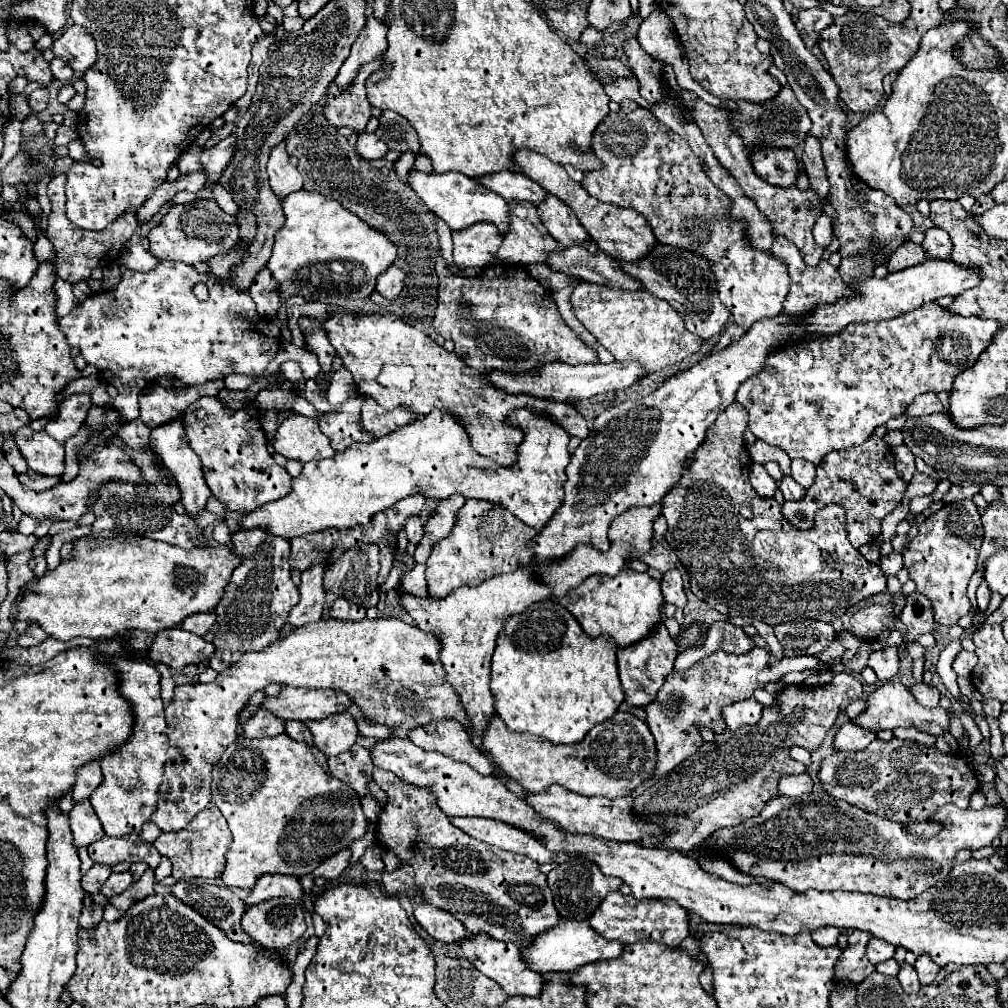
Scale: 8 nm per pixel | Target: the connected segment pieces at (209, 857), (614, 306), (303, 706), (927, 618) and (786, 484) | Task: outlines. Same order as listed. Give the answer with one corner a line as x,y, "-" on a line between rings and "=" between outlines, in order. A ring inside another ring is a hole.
210,803
206,809
202,809
190,823
188,827
180,831
170,831
162,833
156,841
154,847
160,851
160,855
166,855
172,861
172,875
176,879
218,879
224,871
224,857
228,847
232,845
232,833
228,831
226,819
220,815
220,809
=
580,283
570,303
576,317
616,361
638,361
646,373
676,365
702,345
702,339
696,339
696,335
684,327
684,319
680,319
680,313
670,303
646,291
616,291
614,287
604,287
604,283
=
282,687
280,695
266,695
260,709
270,711
278,719
324,719
332,713
342,713
352,705
352,699
342,691
=
914,591
906,597
906,605
900,613
900,619
908,629
908,635
906,635
908,643
916,641
918,635
934,631
934,627
936,627
930,601
924,595
920,595
918,591
=
784,475
784,477
782,477
778,489
782,491
784,499
802,499
802,495
806,493
806,489
800,487
800,485
790,477
790,475

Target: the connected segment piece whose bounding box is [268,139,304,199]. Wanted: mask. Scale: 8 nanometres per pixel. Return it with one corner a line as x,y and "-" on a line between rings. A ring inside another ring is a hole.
286,139
280,141
276,147
272,147
268,161
268,177
270,177
270,187
280,199
284,199
292,191
302,189
304,179
298,173
298,169
290,163
290,157
286,153

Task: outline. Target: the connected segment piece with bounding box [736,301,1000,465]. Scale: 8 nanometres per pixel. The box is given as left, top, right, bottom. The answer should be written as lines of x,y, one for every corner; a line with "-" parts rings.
936,301
922,305
912,313
898,315
896,319
852,323
852,327
846,327
840,335
808,337
798,339
796,343
784,343
784,347
772,347
760,373
740,385
736,401
748,409
748,431
758,439
784,449
790,459
804,457
818,465
832,449
860,445
876,427
884,425
888,419
904,415
914,397
926,391
952,391
956,375
976,363
998,327
1000,323
992,319
952,315

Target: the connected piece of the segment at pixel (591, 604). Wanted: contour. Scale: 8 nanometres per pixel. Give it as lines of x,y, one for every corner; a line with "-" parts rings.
632,569
620,571
620,575
592,575
578,587
568,591
568,595
558,599
582,625
590,637
608,633
618,647
628,647
642,637
646,637
660,623
660,605
664,603
660,593
660,581
652,579
648,573
638,573

